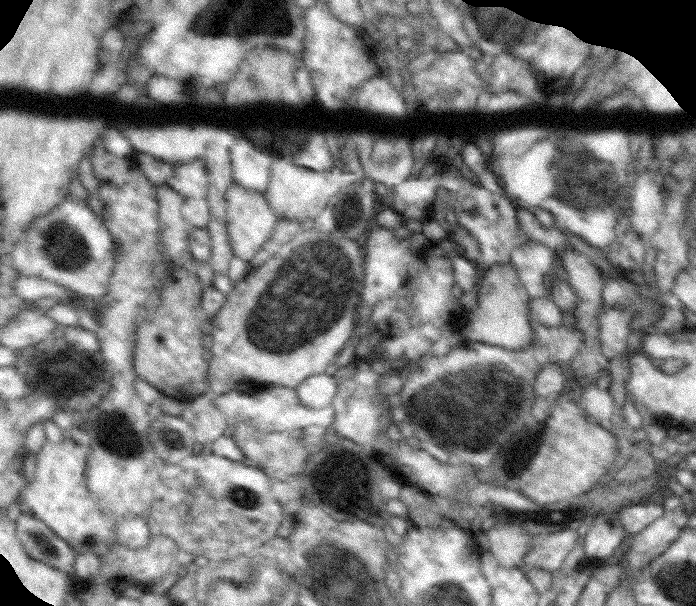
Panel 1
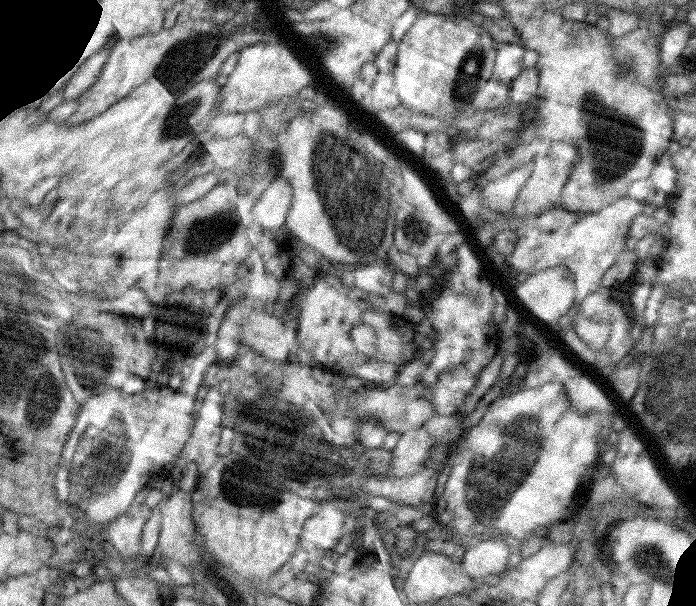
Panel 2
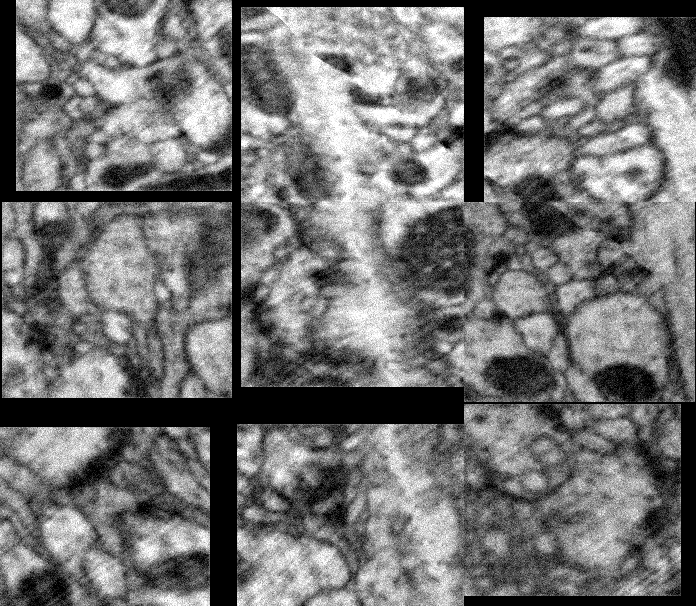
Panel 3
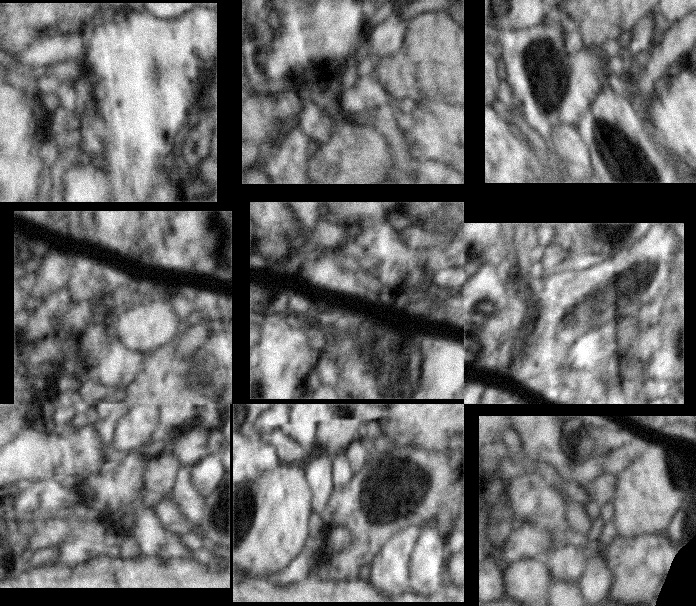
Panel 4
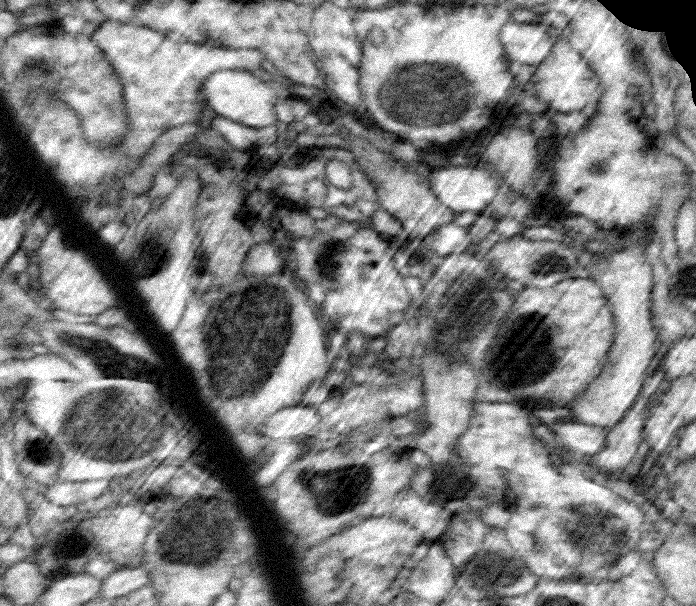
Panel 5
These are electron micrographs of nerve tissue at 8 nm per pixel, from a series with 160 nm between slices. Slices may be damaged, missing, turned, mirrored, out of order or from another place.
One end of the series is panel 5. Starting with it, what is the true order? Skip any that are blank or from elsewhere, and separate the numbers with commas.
5, 2, 1, 3, 4

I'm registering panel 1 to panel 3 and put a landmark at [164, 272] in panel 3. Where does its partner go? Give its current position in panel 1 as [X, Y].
[535, 433]

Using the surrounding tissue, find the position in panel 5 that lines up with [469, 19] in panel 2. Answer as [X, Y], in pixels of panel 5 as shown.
[37, 262]

